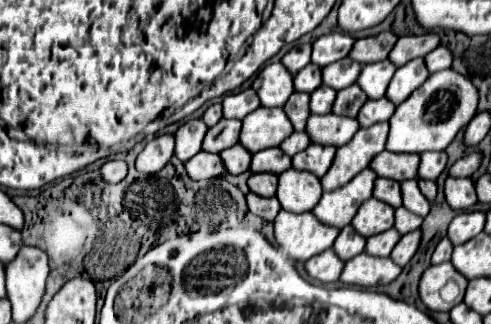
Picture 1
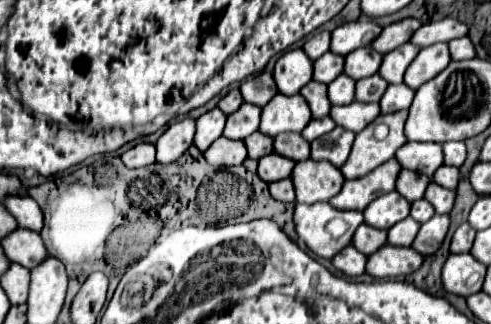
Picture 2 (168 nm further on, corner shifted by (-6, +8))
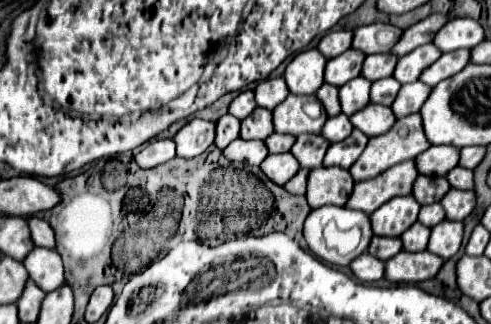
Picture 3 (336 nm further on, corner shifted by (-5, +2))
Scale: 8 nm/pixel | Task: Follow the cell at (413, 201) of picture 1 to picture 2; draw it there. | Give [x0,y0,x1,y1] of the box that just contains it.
[424,182,454,214]

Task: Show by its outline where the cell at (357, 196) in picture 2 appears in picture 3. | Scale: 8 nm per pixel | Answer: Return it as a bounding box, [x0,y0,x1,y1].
[347,160,419,214]

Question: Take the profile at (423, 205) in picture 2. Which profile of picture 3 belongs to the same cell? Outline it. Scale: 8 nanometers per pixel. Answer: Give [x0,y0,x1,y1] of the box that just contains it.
[419,204,445,228]

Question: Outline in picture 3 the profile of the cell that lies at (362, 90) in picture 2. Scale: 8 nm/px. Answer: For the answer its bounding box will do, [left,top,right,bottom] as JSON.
[371,76,401,106]

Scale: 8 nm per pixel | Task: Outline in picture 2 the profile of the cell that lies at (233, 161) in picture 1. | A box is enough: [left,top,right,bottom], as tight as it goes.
[244,132,272,160]

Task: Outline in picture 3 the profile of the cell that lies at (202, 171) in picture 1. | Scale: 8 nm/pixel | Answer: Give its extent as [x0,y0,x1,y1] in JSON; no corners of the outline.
[223,138,269,168]

